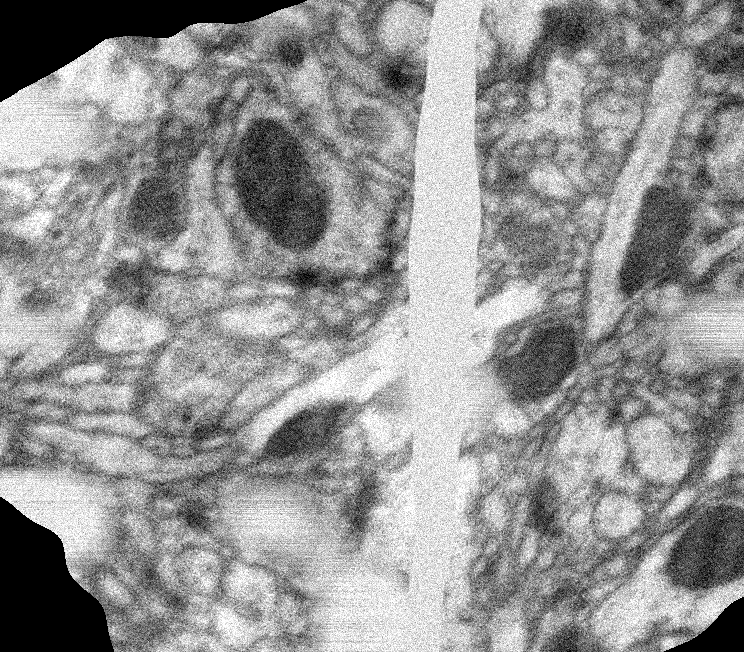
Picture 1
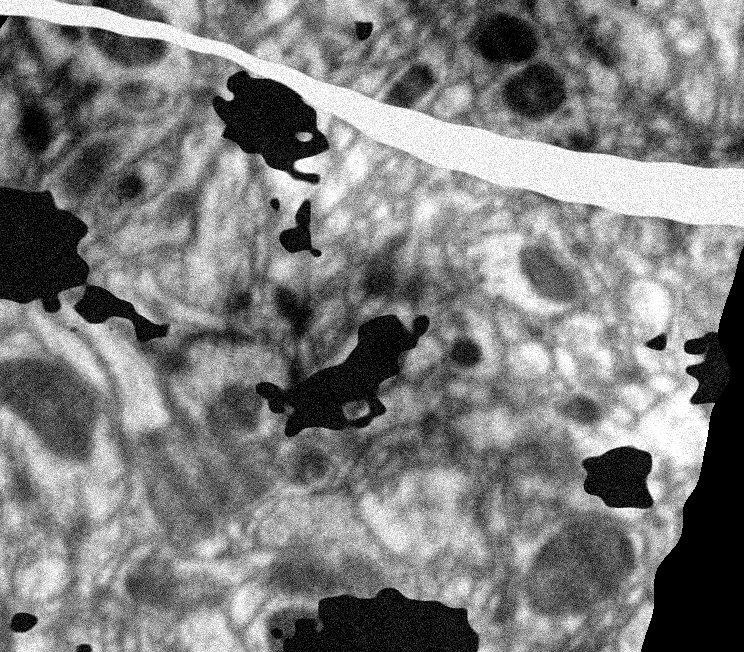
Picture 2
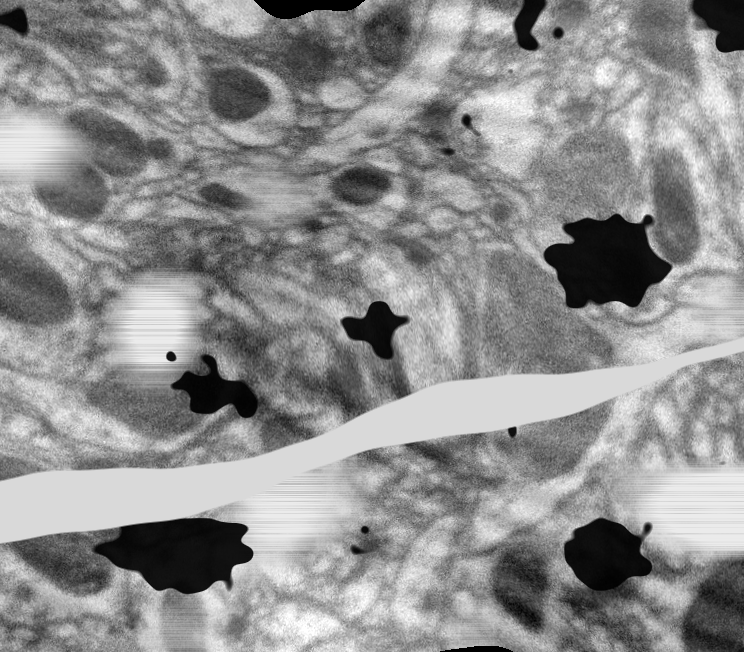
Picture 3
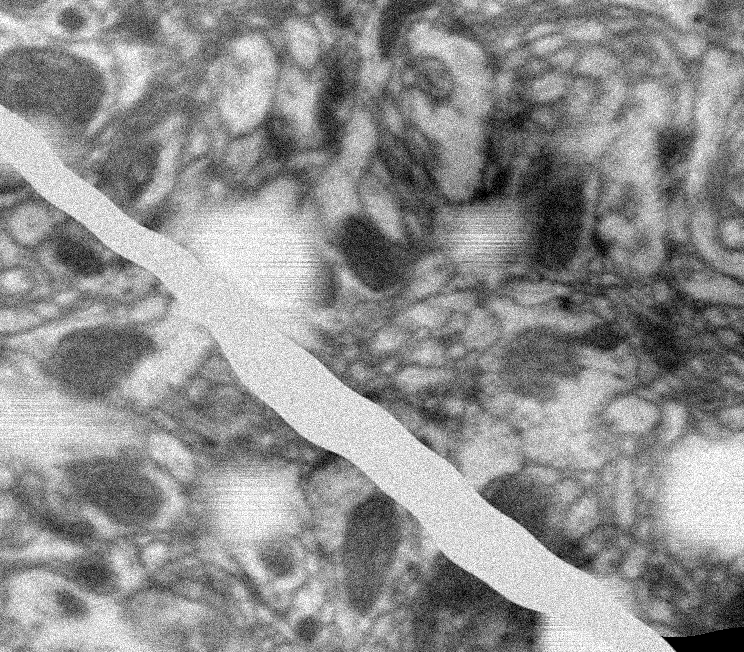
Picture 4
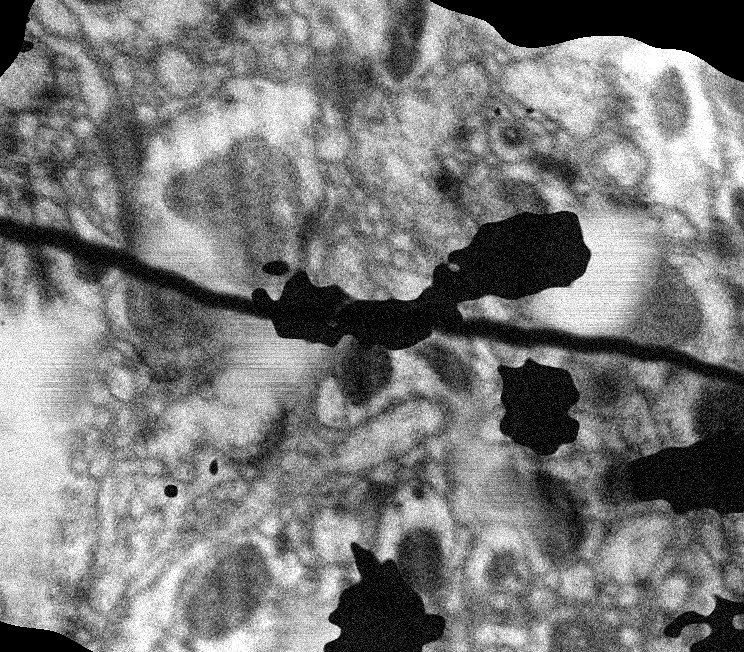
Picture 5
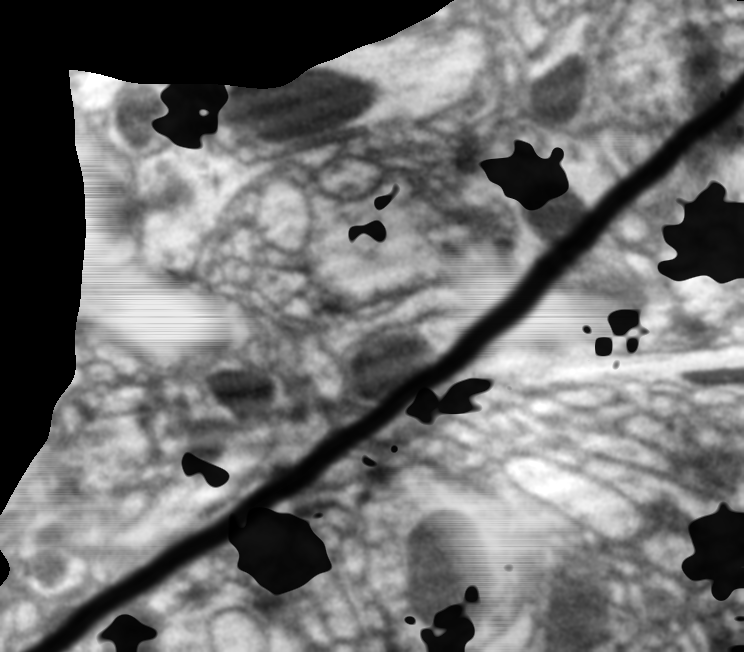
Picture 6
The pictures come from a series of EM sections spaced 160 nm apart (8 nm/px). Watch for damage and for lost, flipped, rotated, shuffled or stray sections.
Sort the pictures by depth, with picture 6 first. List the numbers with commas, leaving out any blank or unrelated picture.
6, 1, 4, 5, 3, 2

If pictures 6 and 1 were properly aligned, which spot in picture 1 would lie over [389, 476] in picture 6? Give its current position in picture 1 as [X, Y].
[380, 262]

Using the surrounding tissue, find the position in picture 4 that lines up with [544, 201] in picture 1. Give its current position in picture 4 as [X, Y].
[206, 475]

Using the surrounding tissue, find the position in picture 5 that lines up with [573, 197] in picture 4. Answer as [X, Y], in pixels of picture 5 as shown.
[151, 296]

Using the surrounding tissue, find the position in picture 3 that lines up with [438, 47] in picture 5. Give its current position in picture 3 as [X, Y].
[388, 605]

